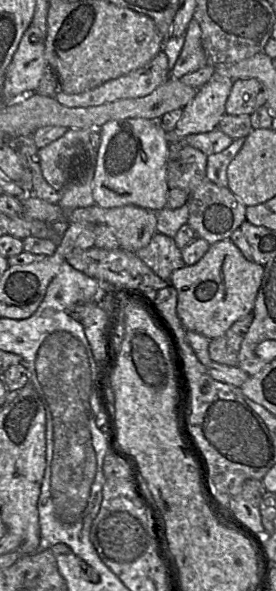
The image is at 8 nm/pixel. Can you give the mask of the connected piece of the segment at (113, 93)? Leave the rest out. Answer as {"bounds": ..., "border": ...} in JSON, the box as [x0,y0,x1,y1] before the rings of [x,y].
{"bounds":[54,51,169,108],"border":[[[161,51],[148,64],[124,76],[109,80],[80,94],[57,91],[54,98],[60,104],[71,108],[99,106],[119,100],[145,97],[169,78],[168,59]]]}

